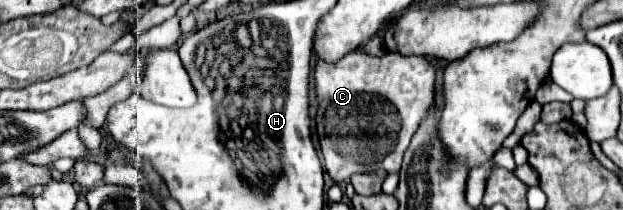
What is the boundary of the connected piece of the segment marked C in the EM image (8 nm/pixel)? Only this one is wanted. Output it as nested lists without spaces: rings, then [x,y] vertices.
[[[360,47],[334,63],[326,63],[322,59],[316,61],[316,99],[320,149],[328,155],[338,153],[338,161],[324,161],[328,175],[336,183],[348,181],[354,173],[368,173],[378,169],[398,173],[402,155],[408,149],[410,139],[434,105],[434,67],[428,63],[426,57],[402,57],[394,53],[372,57],[366,55]]]

